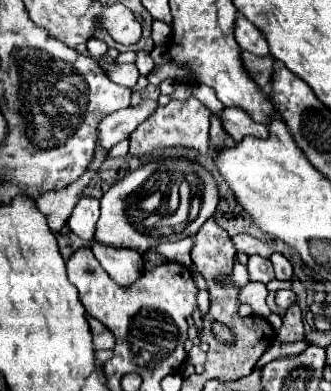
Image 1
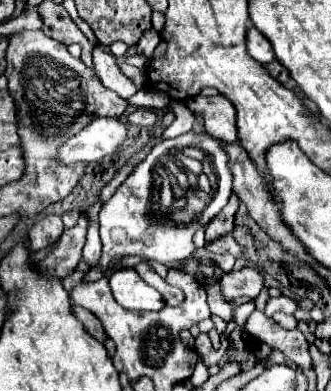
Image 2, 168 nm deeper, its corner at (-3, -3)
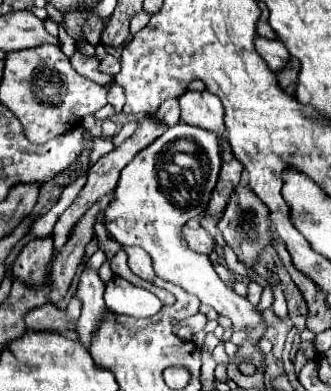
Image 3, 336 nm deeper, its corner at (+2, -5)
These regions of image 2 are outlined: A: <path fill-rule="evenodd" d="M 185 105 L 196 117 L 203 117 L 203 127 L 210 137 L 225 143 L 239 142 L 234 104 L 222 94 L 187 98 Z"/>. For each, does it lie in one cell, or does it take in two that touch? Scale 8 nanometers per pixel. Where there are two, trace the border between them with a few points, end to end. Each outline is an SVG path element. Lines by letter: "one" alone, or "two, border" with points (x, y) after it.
A: one

